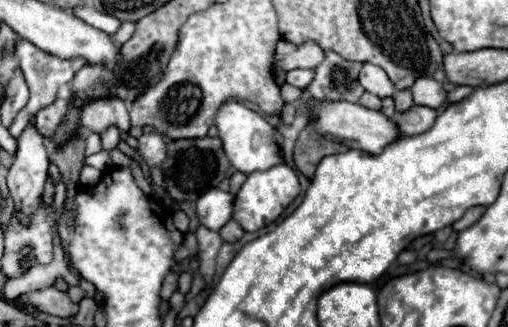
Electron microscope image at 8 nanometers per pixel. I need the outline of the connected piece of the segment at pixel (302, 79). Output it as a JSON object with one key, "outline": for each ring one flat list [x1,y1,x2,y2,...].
{"outline":[[296,68,296,70,290,70,288,76,286,76,288,84,292,84,296,88,302,88,302,90,306,90,312,80,314,80,314,70,300,70,300,68]]}

